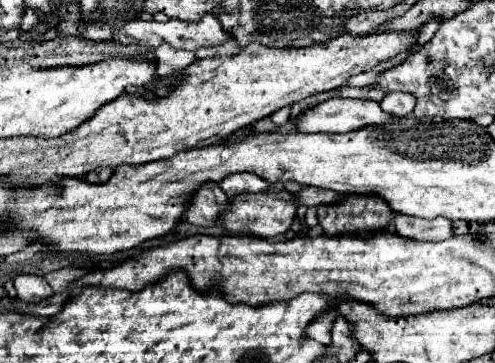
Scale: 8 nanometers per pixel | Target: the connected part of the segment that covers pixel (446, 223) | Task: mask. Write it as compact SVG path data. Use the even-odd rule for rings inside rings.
M405 214L395 216L395 232L401 234L401 238L413 238L423 242L439 242L449 236L453 236L451 220L447 218L413 218Z

